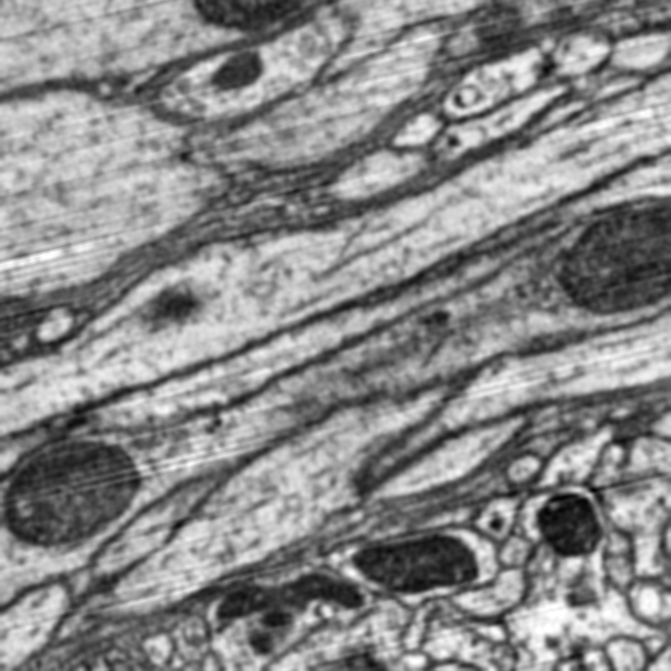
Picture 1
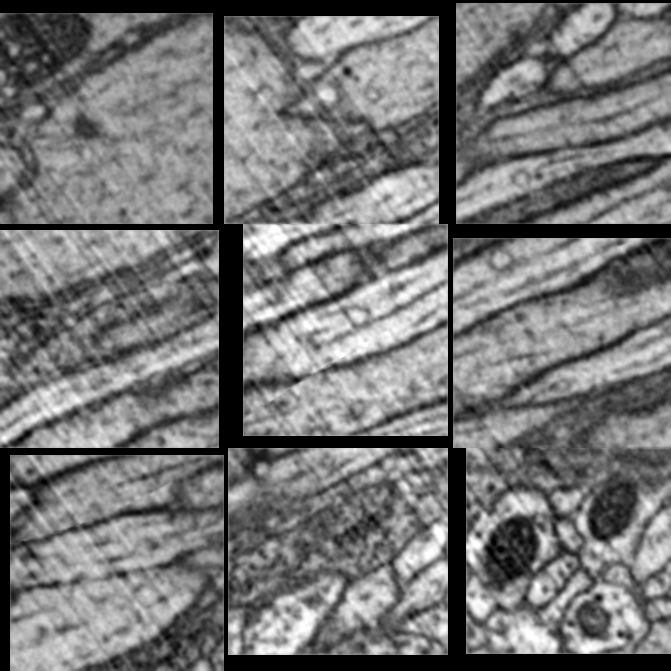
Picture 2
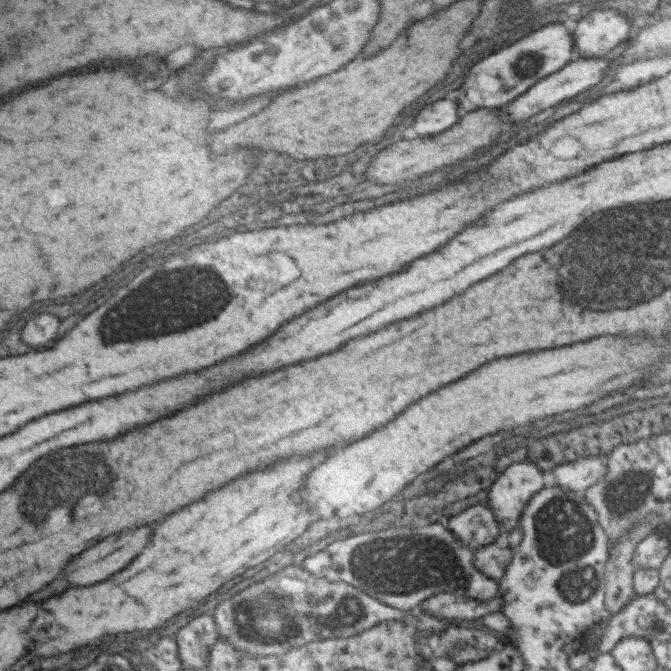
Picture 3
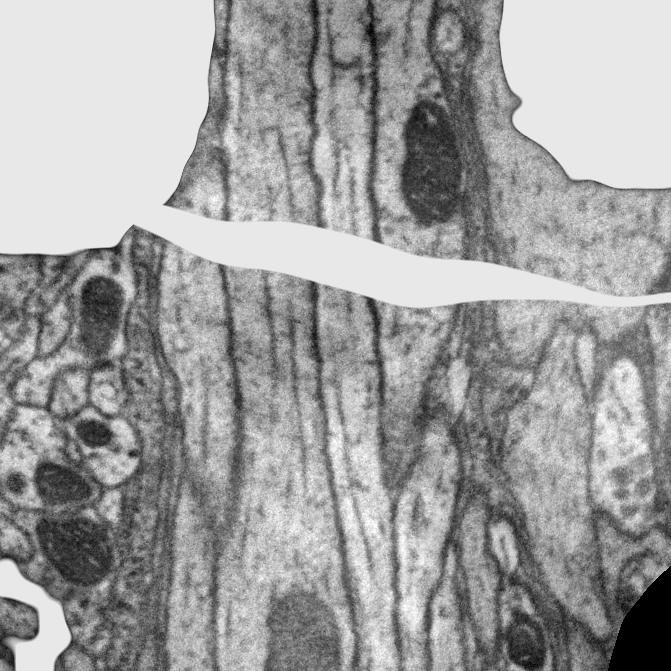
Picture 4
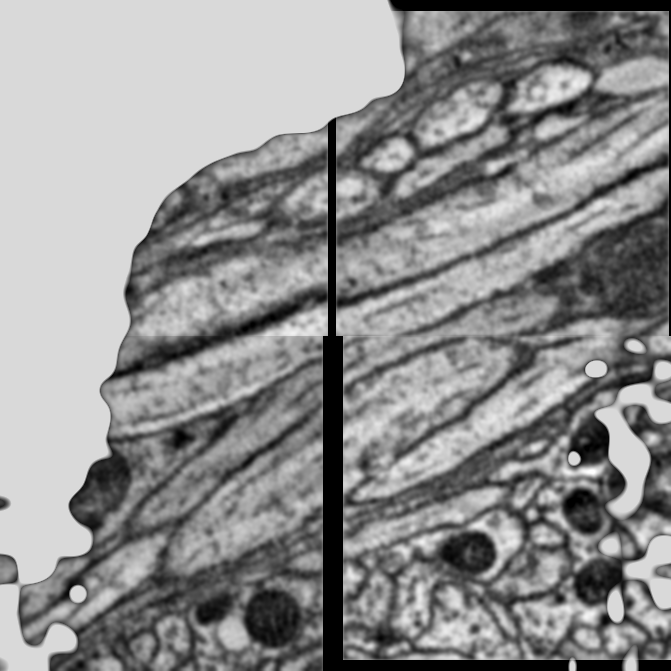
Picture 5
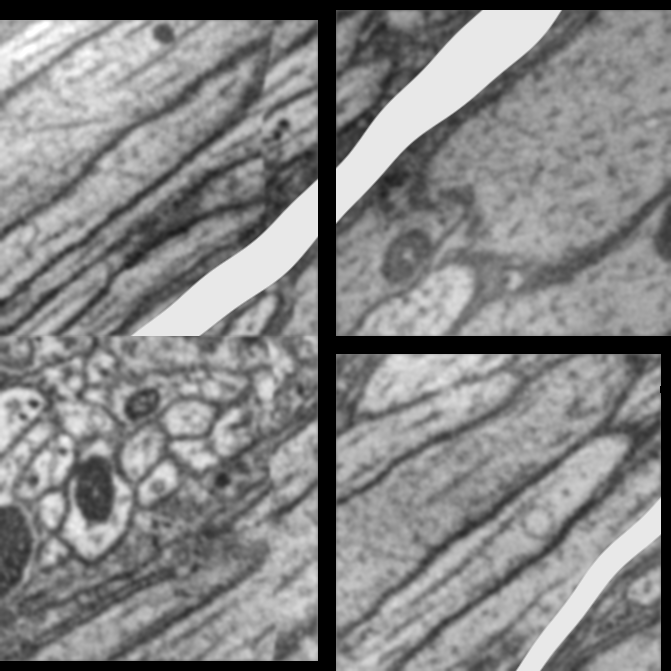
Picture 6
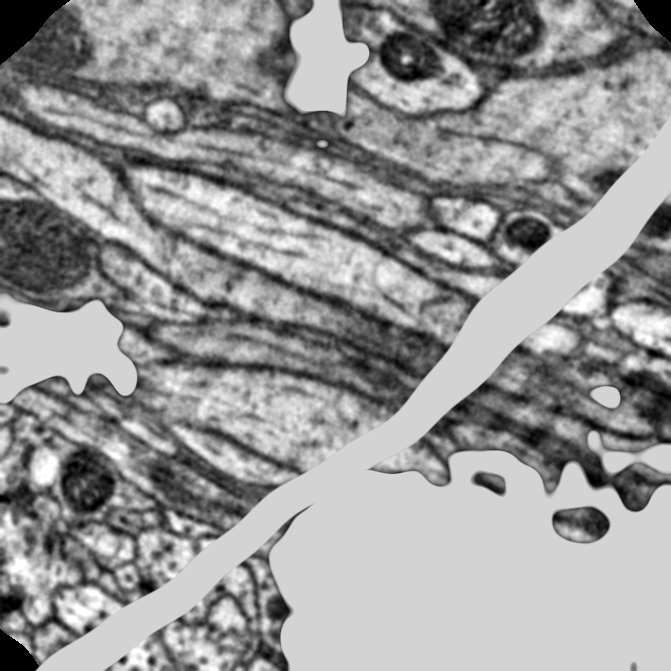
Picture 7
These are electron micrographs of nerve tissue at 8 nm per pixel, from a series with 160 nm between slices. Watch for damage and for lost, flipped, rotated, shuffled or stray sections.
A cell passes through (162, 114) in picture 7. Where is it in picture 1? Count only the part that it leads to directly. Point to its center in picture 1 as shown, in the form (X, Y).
(60, 321)

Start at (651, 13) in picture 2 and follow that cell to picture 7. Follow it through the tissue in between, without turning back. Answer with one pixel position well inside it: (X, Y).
(662, 331)

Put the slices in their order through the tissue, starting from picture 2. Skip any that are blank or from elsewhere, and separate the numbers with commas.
2, 6, 4, 3, 1, 5, 7

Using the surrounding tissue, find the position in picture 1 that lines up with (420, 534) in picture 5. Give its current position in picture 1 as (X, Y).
(413, 546)

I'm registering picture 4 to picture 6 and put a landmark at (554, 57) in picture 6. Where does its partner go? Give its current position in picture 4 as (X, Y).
(490, 185)

